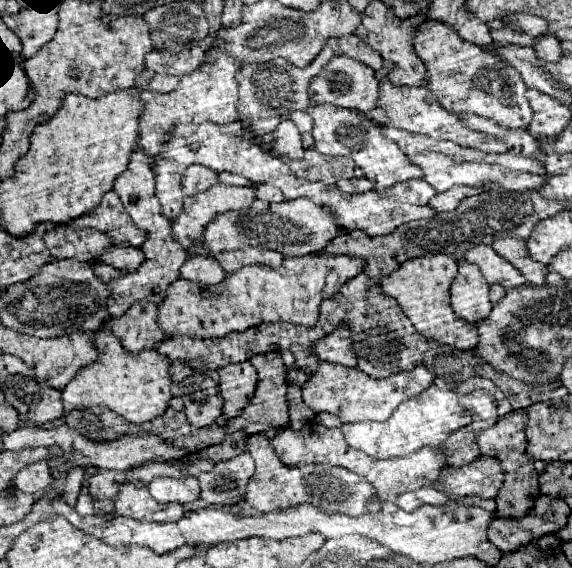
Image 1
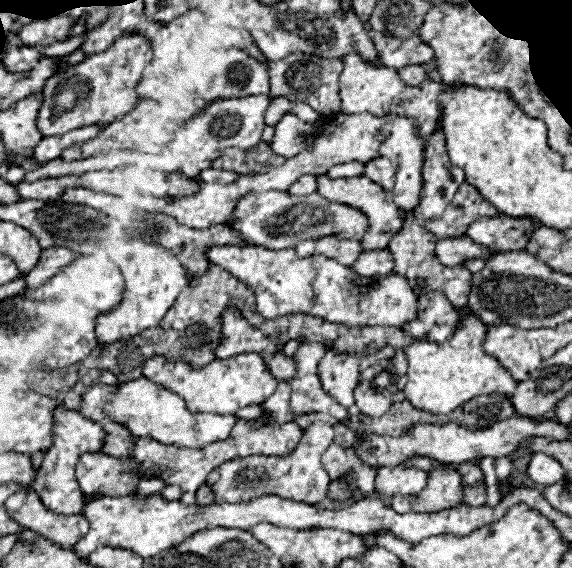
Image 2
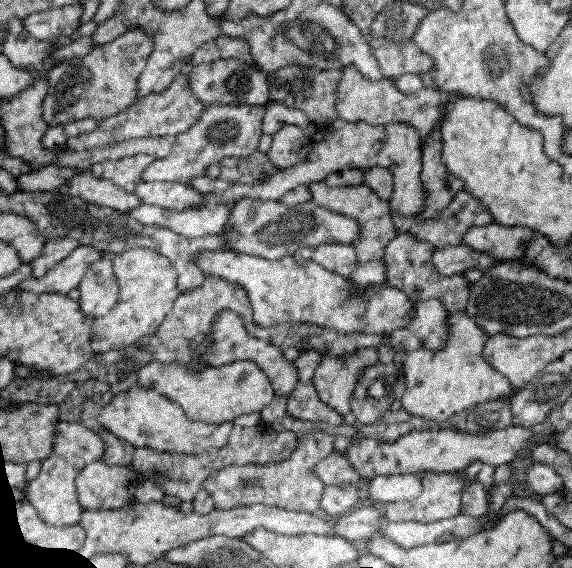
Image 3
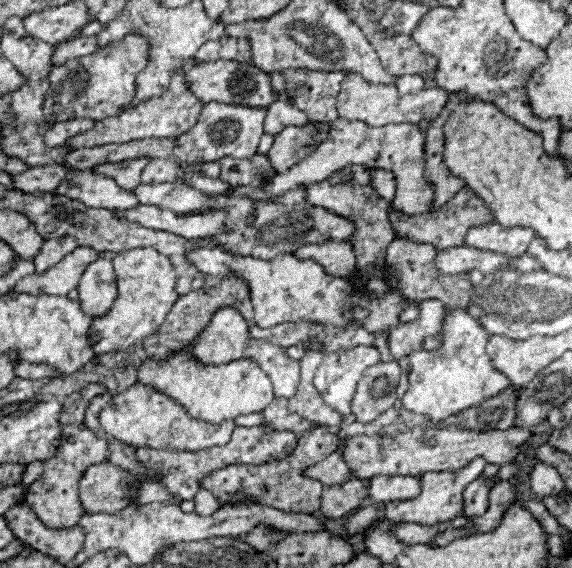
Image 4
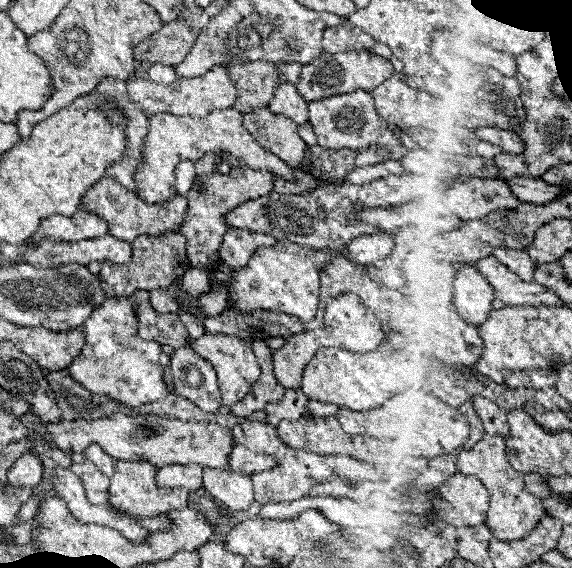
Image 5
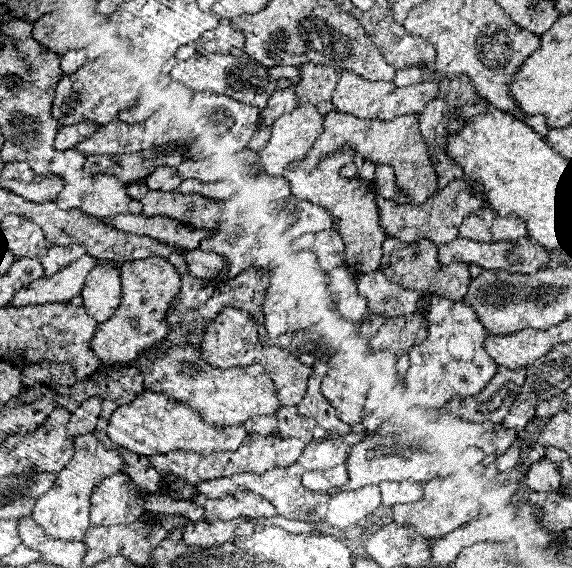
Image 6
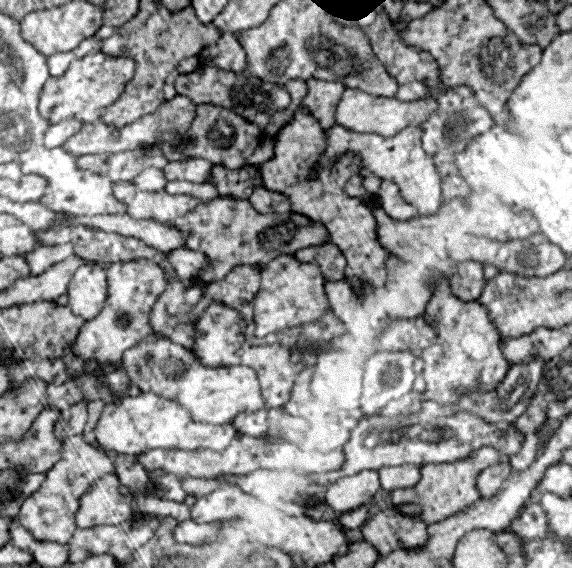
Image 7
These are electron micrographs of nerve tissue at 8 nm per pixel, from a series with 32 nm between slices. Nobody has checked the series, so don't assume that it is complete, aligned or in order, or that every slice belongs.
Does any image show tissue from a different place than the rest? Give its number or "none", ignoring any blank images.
none

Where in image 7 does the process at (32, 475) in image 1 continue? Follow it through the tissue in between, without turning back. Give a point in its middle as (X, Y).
(560, 481)

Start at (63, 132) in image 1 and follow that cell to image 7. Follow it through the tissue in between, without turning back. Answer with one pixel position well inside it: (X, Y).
(535, 173)

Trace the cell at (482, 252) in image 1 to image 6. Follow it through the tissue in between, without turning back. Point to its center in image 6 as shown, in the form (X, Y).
(68, 283)

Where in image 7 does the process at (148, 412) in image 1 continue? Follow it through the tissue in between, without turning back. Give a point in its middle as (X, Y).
(468, 357)

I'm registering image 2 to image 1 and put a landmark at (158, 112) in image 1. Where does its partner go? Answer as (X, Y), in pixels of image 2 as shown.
(417, 103)

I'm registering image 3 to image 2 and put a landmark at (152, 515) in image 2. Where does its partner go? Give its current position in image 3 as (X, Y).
(148, 524)

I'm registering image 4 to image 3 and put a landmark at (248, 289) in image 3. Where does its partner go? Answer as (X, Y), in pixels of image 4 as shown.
(248, 289)

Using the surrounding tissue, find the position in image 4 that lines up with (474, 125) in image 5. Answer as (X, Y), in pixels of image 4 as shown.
(93, 115)

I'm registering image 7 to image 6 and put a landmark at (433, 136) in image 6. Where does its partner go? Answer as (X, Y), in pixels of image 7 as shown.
(434, 151)

